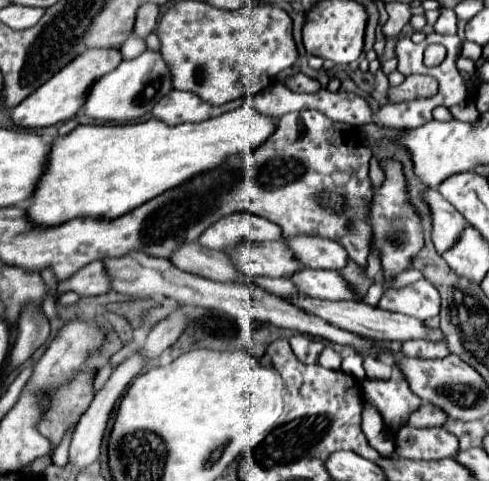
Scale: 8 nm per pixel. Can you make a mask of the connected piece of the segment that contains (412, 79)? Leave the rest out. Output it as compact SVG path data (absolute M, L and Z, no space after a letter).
M409 76L405 82L397 88L387 90L387 100L389 102L403 102L403 100L413 100L413 98L427 98L437 94L437 82L431 76Z

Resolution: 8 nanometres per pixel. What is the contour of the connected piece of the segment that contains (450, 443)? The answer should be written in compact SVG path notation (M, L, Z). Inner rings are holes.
M403 428L397 432L395 454L407 460L441 460L459 452L457 438L445 428Z

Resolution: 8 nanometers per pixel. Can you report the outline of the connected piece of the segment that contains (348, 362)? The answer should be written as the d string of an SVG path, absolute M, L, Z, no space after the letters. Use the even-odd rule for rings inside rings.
M349 352L349 354L345 356L341 370L349 372L349 374L351 374L353 378L357 378L357 380L367 378L367 374L365 374L365 370L363 370L363 356L361 356L361 354L355 354L355 352Z

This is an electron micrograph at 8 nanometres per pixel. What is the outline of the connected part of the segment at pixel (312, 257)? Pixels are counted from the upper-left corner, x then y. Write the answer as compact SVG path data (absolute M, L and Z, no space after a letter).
M295 236L289 240L299 262L313 270L343 270L347 266L347 252L333 240L319 236Z

